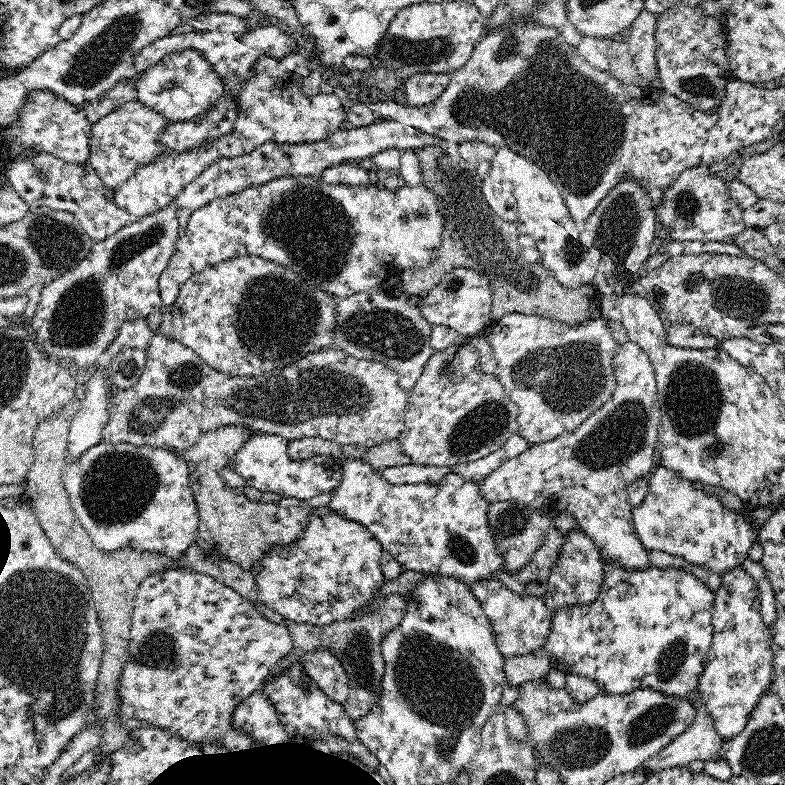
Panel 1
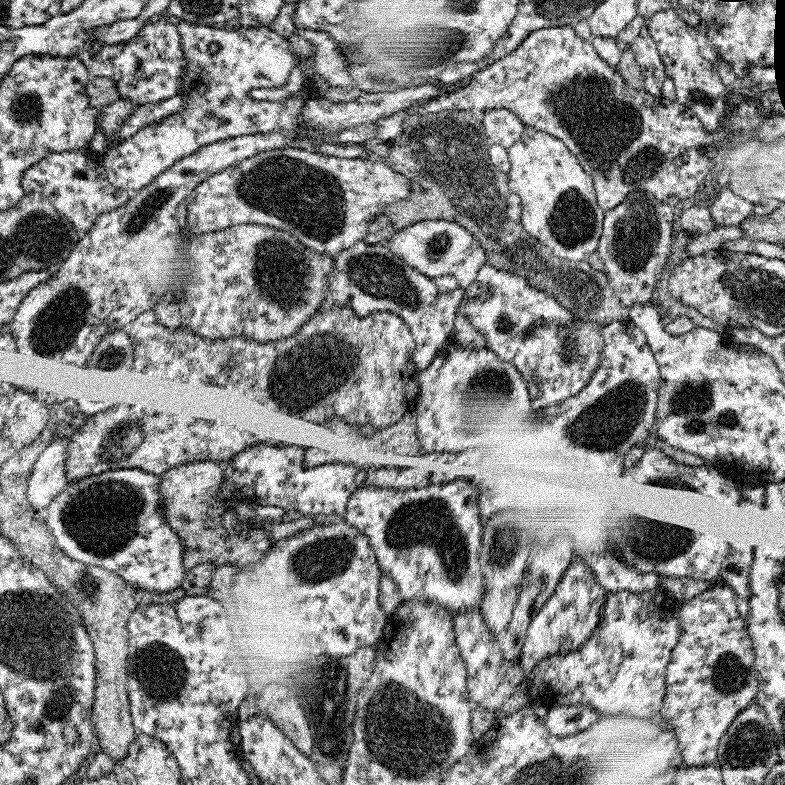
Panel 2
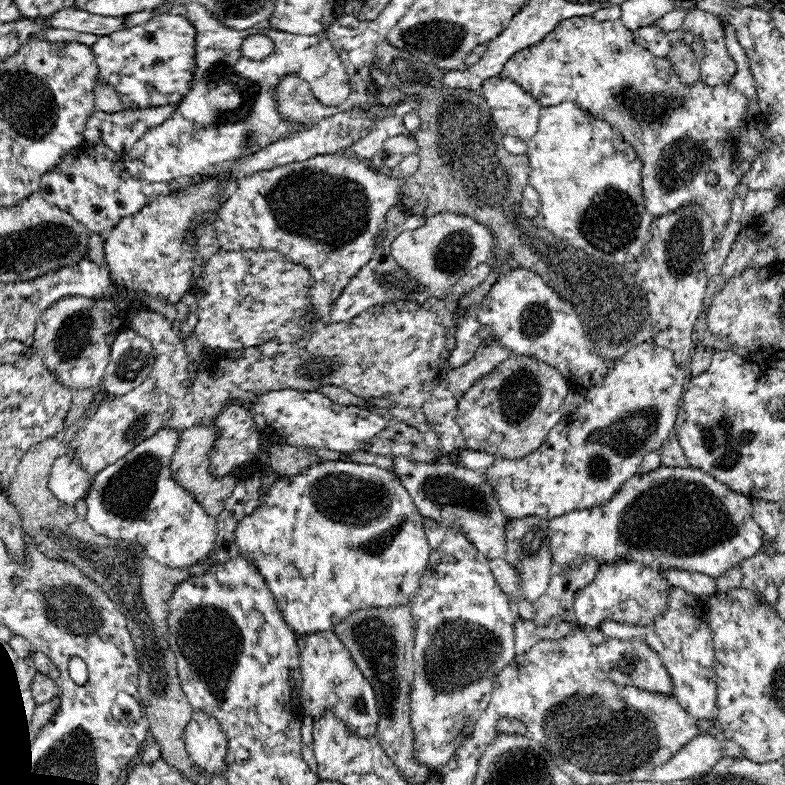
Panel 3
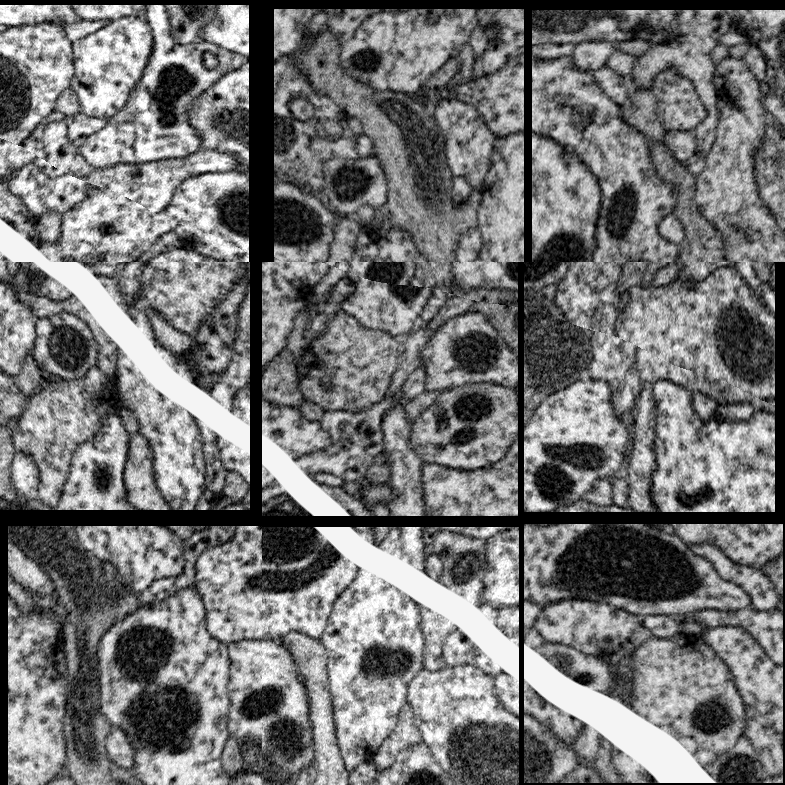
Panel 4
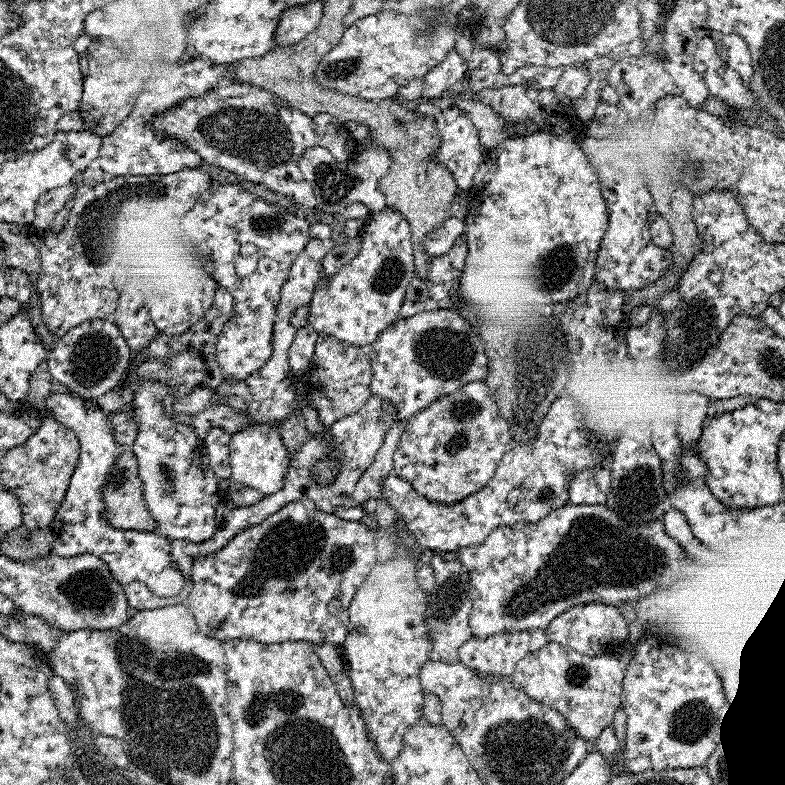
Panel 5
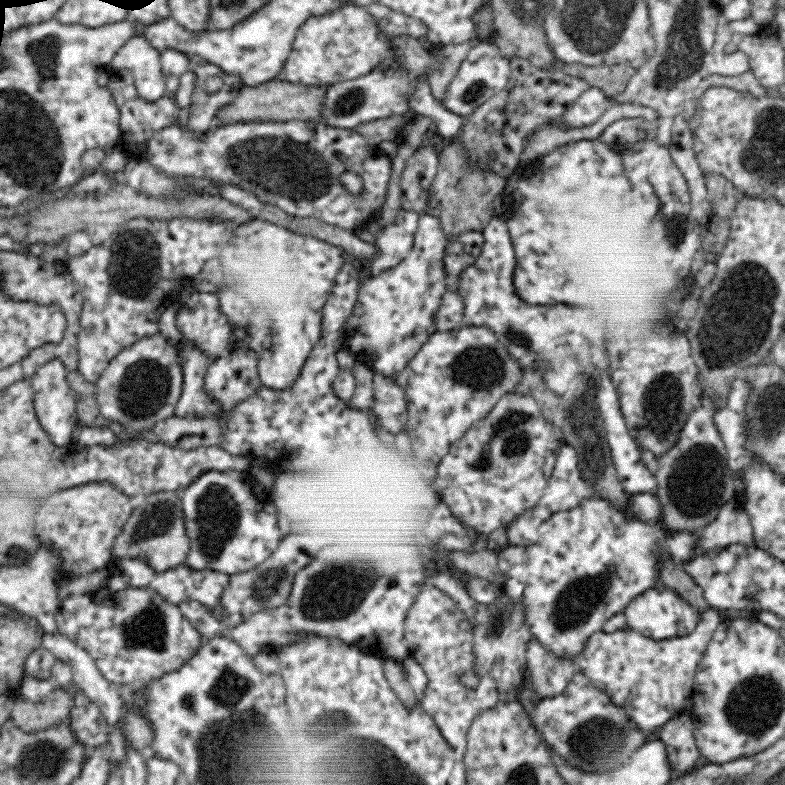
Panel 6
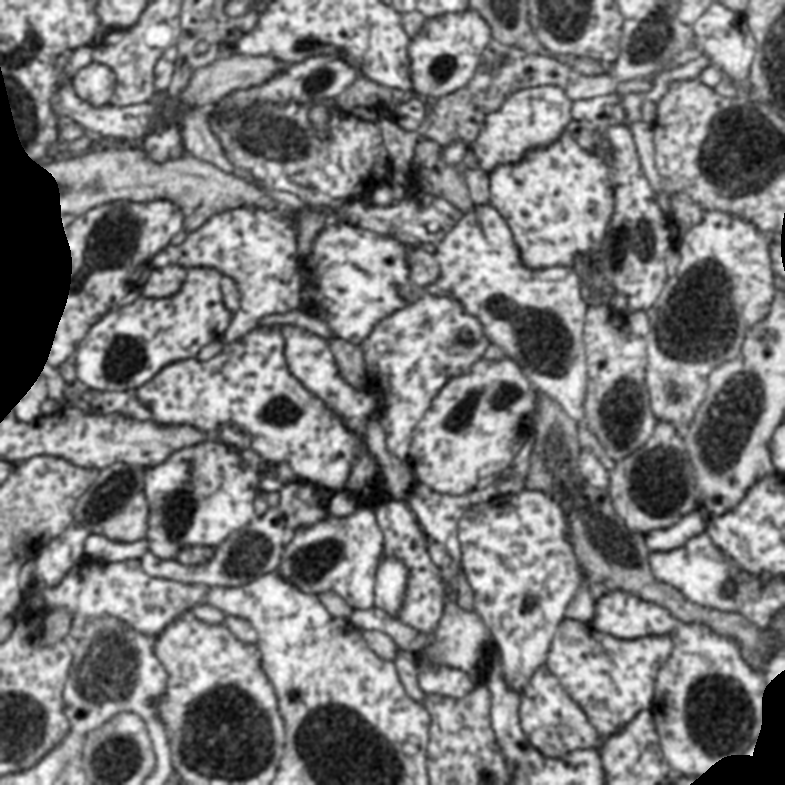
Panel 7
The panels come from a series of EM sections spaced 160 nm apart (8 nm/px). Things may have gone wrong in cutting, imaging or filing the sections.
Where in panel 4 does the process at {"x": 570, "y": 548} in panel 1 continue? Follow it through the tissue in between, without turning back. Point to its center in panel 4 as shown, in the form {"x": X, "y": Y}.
{"x": 595, "y": 627}

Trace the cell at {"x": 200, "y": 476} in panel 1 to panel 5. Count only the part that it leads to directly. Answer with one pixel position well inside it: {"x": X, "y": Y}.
{"x": 124, "y": 495}

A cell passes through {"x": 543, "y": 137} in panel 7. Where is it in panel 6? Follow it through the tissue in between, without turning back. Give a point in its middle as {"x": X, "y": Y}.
{"x": 593, "y": 104}

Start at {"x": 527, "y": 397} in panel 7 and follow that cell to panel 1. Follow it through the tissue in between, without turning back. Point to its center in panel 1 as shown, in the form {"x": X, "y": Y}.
{"x": 457, "y": 422}

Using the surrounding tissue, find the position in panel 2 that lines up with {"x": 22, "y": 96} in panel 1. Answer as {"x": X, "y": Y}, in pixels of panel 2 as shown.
{"x": 19, "y": 76}

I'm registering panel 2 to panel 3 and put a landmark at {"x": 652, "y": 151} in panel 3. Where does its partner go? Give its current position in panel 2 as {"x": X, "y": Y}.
{"x": 610, "y": 161}

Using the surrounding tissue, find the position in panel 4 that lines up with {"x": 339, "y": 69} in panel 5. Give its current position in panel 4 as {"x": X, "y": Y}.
{"x": 346, "y": 64}

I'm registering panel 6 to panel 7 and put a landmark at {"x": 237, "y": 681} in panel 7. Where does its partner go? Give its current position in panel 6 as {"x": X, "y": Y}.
{"x": 262, "y": 716}

